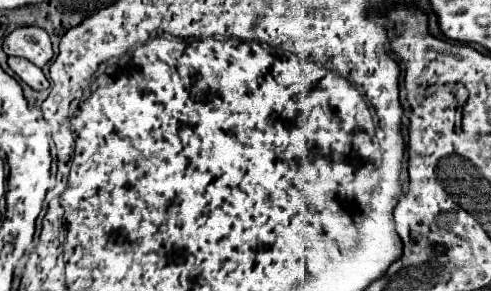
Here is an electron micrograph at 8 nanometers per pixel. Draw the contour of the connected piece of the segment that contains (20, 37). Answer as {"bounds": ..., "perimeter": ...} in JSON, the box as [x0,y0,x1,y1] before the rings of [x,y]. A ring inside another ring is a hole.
{"bounds":[4,26,54,68],"perimeter":[[[22,26],[10,32],[4,38],[4,52],[8,56],[26,58],[40,68],[48,64],[48,60],[54,56],[48,32],[44,28],[34,28],[34,26]]]}

